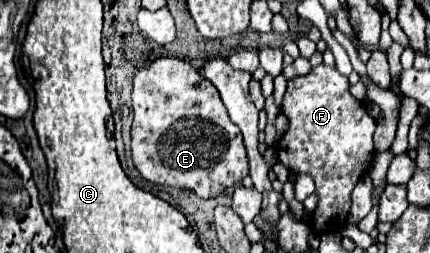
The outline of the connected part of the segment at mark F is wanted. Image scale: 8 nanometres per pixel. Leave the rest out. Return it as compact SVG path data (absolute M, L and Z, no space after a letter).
M325 64L287 82L283 112L289 116L291 128L277 142L277 158L291 172L313 172L309 176L313 176L317 186L319 202L309 218L309 228L339 232L349 218L351 190L373 162L373 132L377 122L367 114L365 106L351 96L347 76Z

